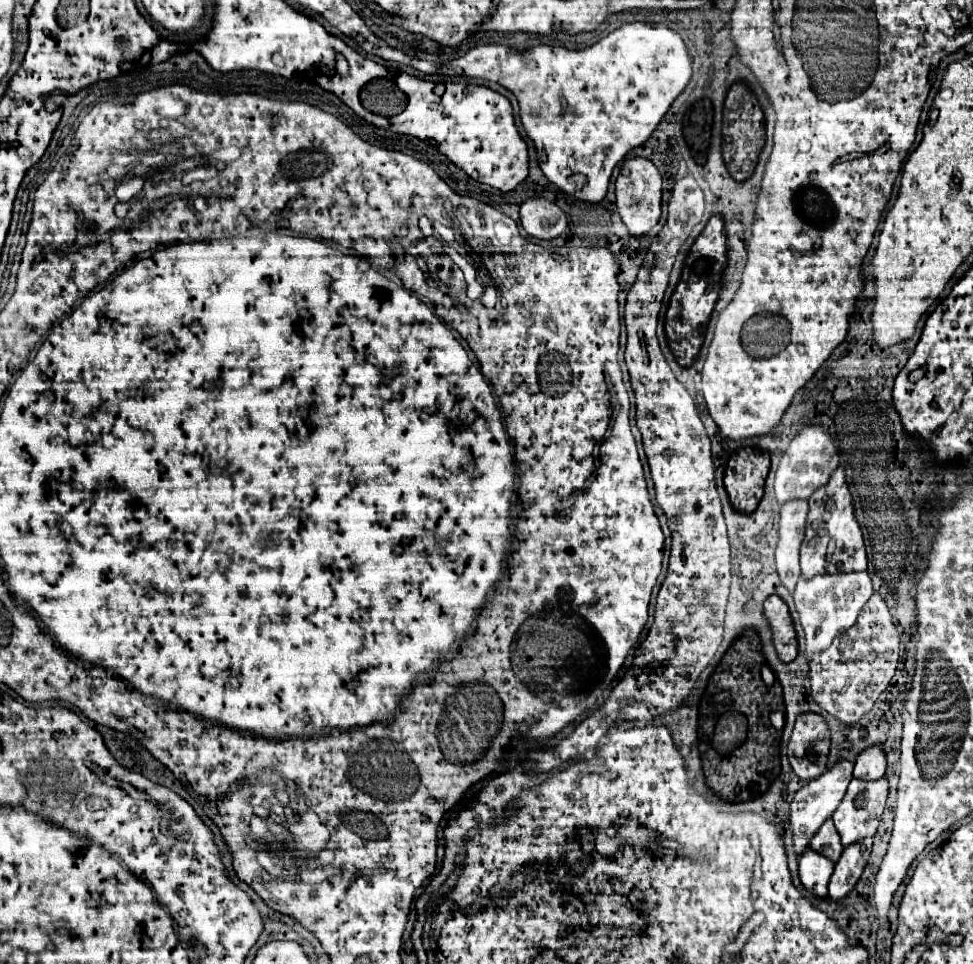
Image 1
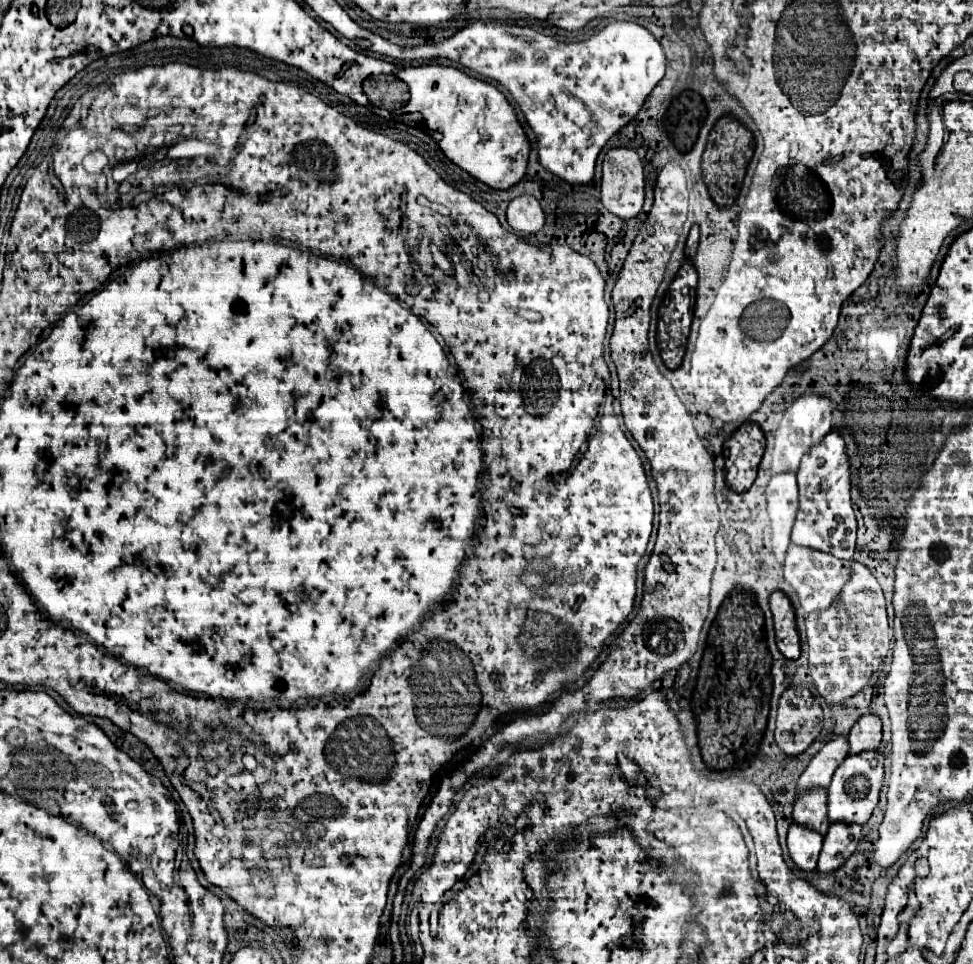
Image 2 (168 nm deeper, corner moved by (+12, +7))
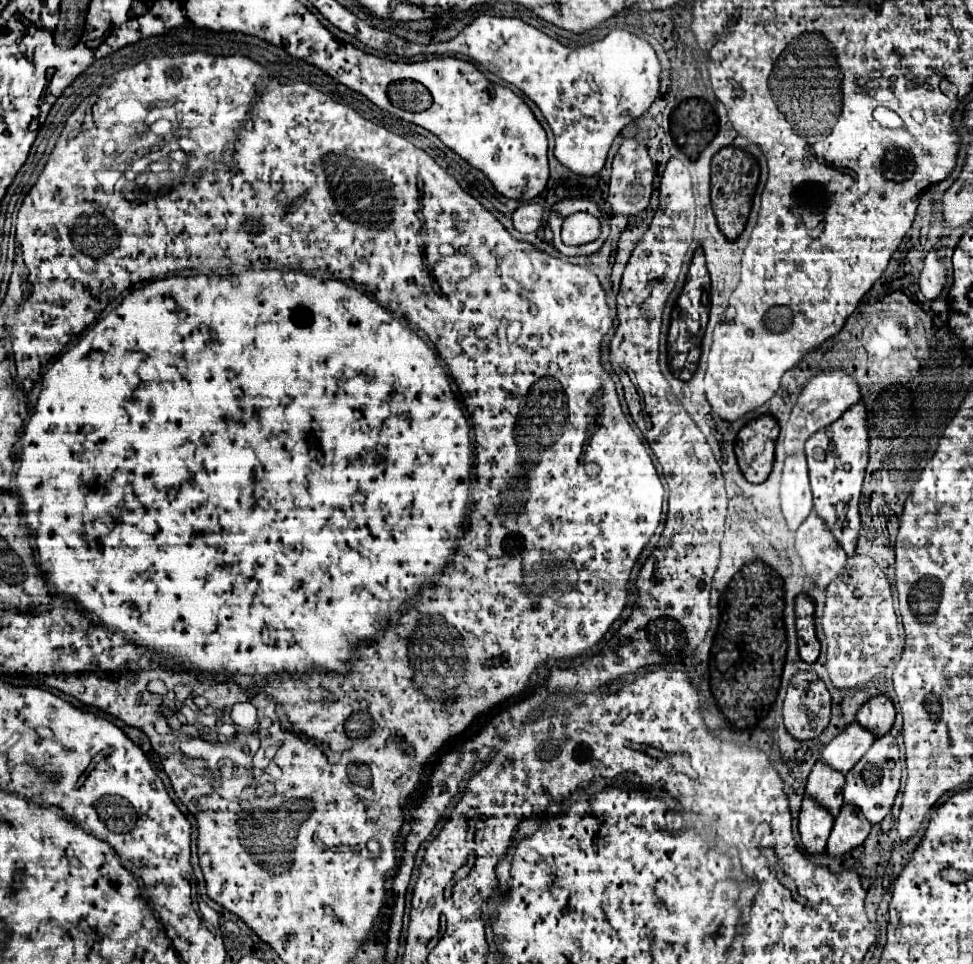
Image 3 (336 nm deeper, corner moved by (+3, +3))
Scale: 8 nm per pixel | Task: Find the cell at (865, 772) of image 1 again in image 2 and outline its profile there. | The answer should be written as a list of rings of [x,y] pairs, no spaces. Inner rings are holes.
[[[862,715],[850,729],[850,753],[860,753],[864,749],[876,749],[882,739],[882,721],[878,715]]]

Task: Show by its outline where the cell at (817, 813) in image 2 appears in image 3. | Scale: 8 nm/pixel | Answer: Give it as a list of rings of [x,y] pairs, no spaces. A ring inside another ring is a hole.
[[[817,761],[807,779],[807,795],[813,801],[821,803],[833,817],[837,817],[843,805],[843,797],[841,797],[843,785],[845,785],[845,777],[839,771],[829,769],[825,763]]]

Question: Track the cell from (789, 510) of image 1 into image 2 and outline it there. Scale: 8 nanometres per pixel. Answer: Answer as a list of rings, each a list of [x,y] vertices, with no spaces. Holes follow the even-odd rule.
[[[796,473],[774,475],[766,487],[766,497],[768,497],[768,513],[772,521],[772,549],[776,559],[782,563],[798,511]]]

